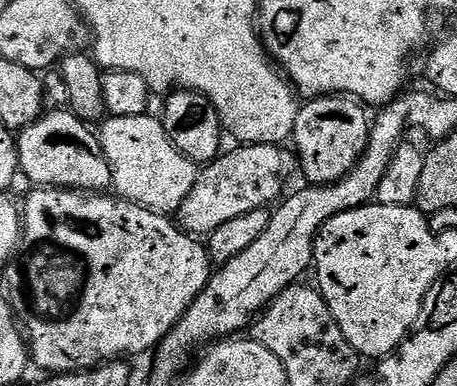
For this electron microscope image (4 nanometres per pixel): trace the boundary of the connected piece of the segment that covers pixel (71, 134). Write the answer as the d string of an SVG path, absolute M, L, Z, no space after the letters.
M51 108L44 113L42 118L38 118L33 124L29 124L24 130L18 131L17 134L17 149L19 152L19 169L22 177L27 177L32 187L35 188L54 188L56 190L81 190L84 192L103 192L111 186L111 169L107 163L107 158L103 155L103 149L99 143L99 135L88 123L79 119L76 114L72 114L67 108Z

